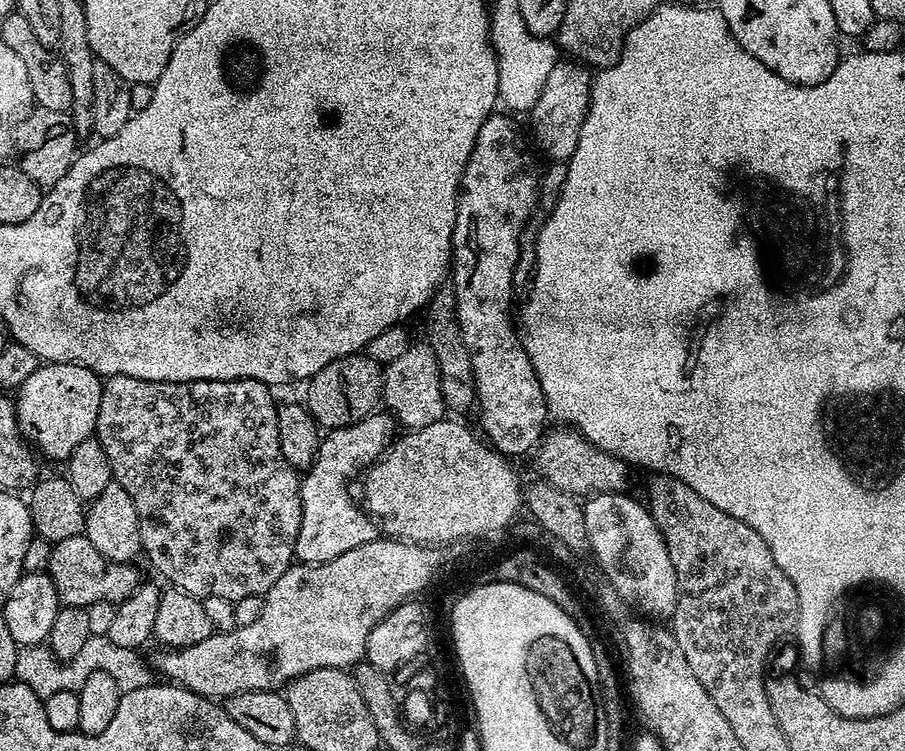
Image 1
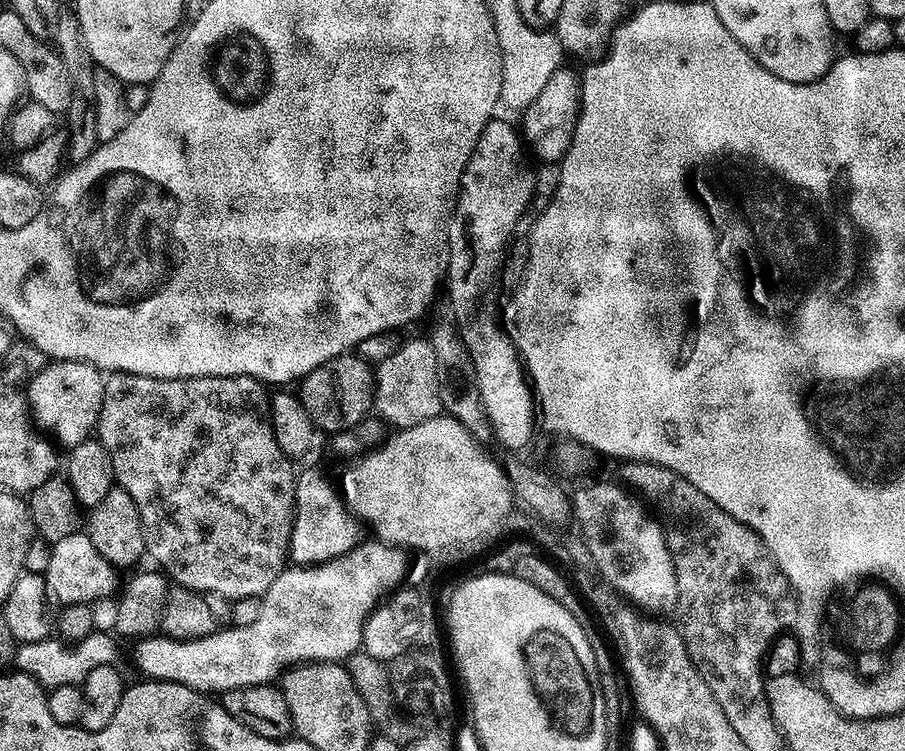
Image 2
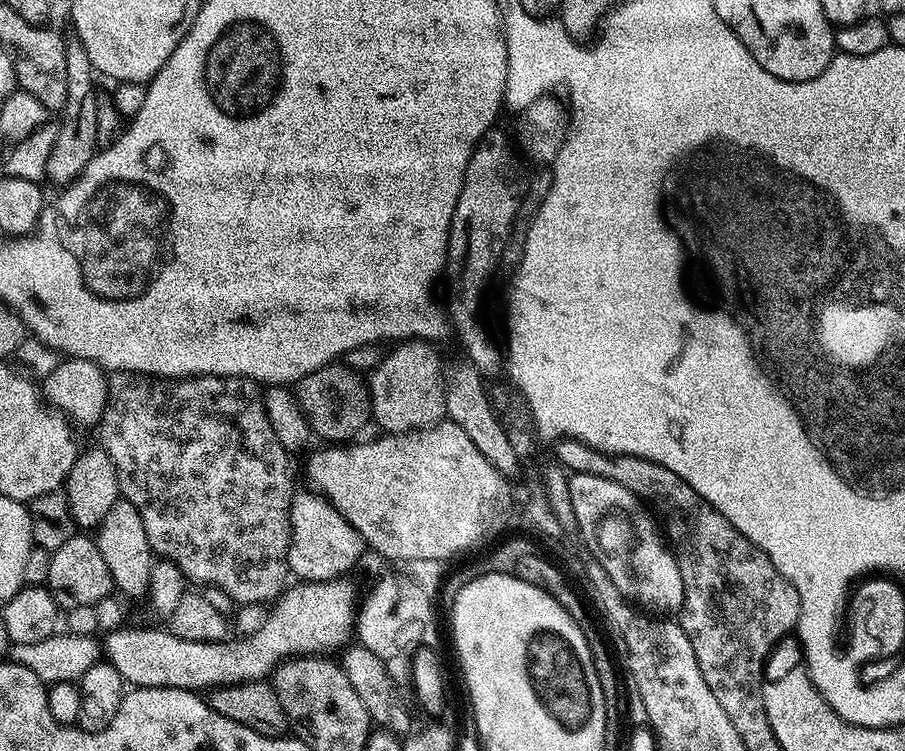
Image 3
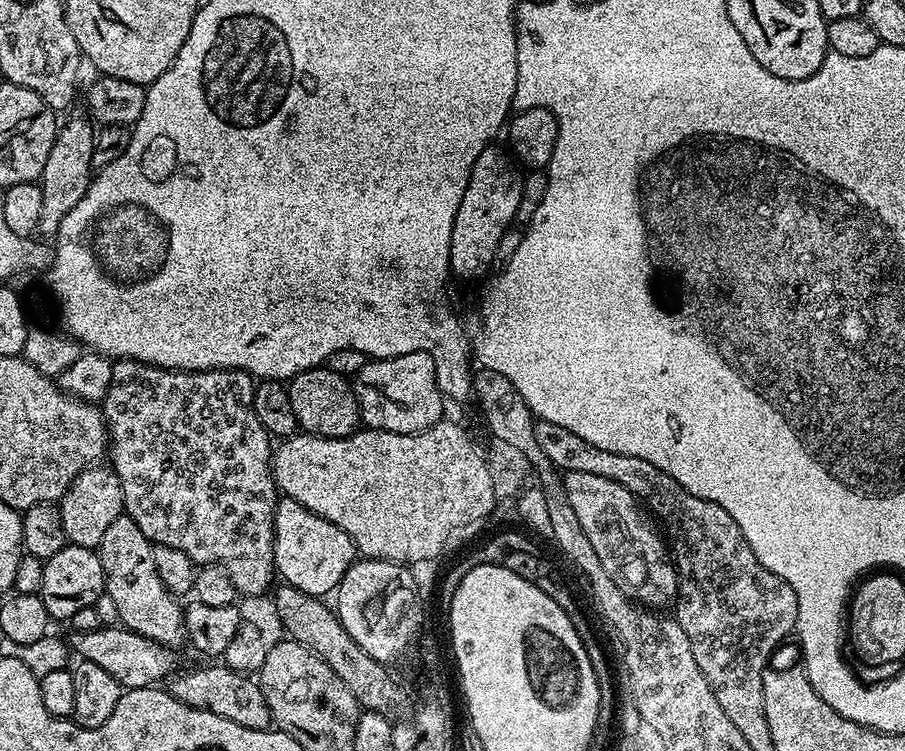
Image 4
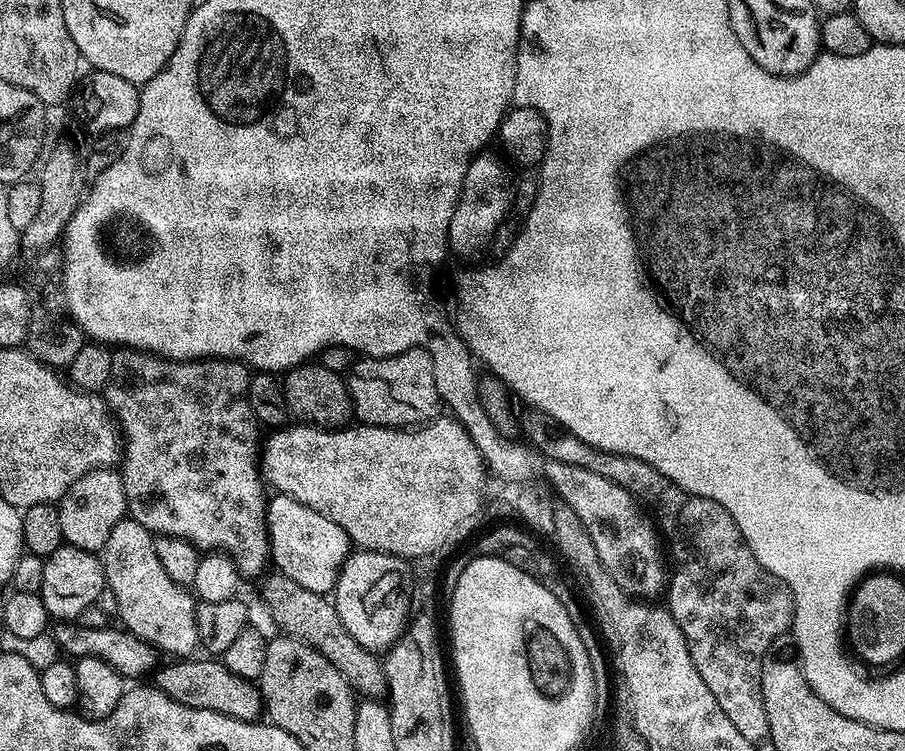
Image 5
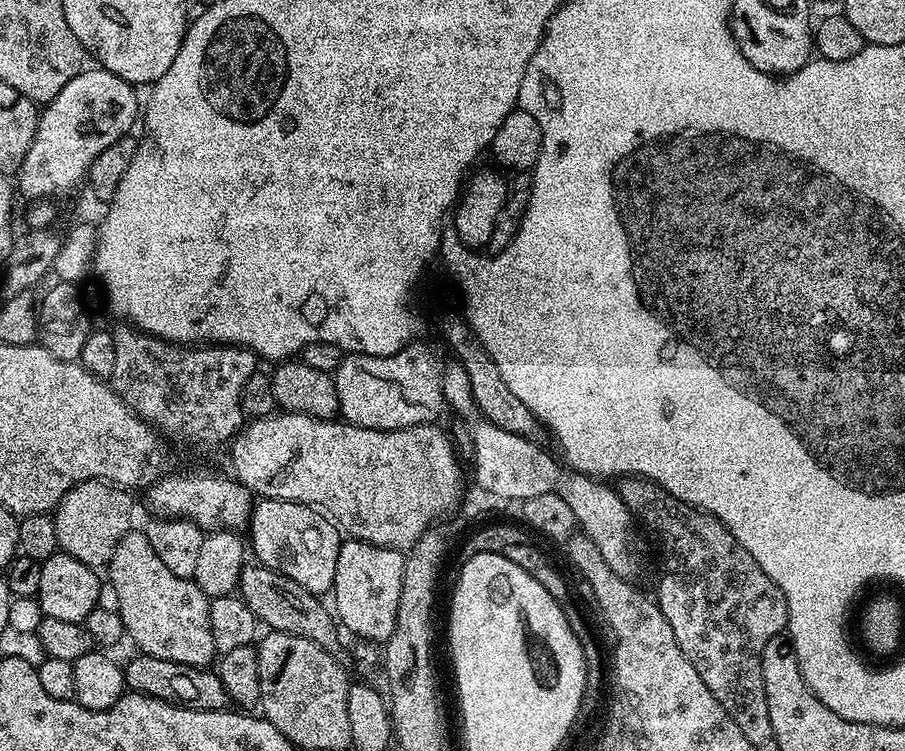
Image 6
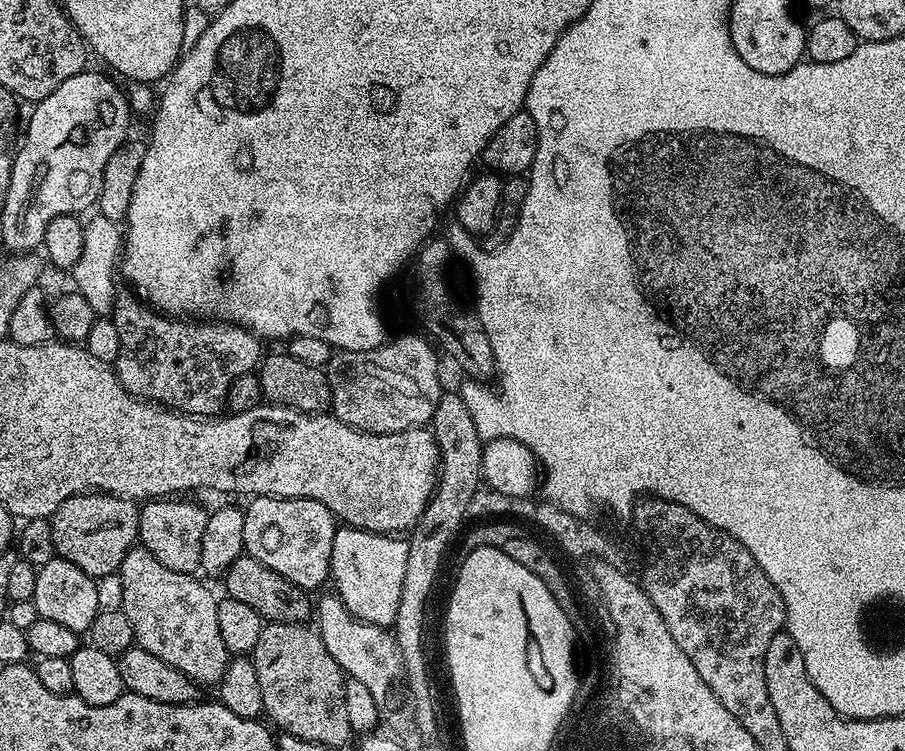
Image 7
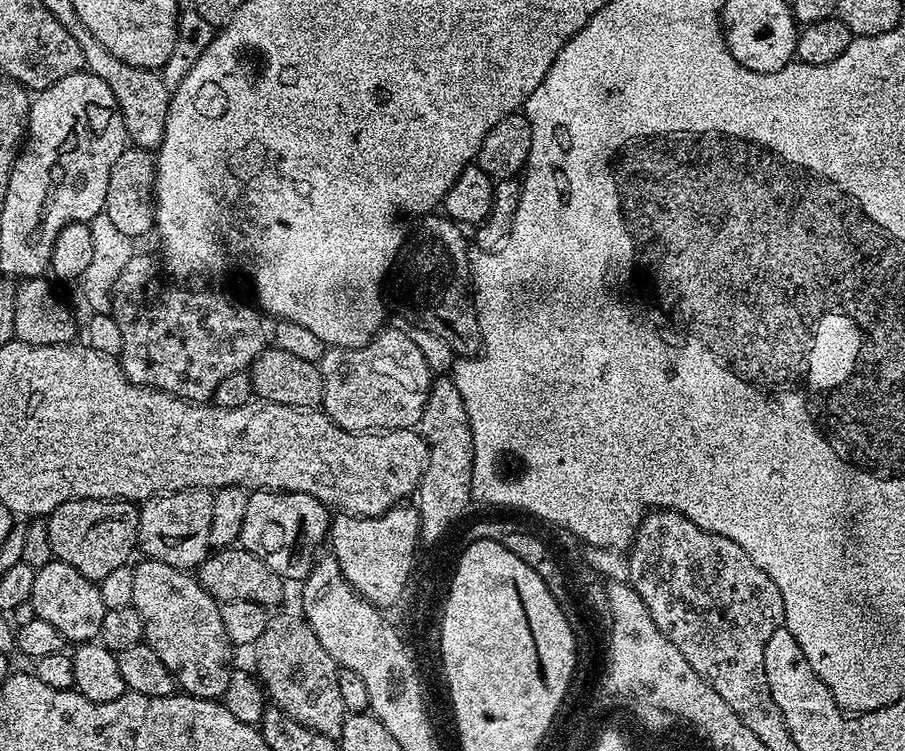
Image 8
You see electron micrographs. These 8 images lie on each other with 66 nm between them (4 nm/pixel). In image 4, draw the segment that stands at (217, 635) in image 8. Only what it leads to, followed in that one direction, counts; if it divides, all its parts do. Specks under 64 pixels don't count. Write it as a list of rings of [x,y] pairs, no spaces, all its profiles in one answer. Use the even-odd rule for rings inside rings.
[[[127,514],[114,518],[106,534],[102,534],[98,551],[104,571],[104,587],[118,606],[119,623],[131,632],[137,632],[154,642],[165,644],[170,649],[179,649],[179,644],[185,643],[186,640],[182,604],[177,597],[164,589],[162,578],[158,578],[158,570],[154,566],[154,545],[146,538],[146,534],[142,534],[142,530],[138,530],[138,522],[134,522]]]

